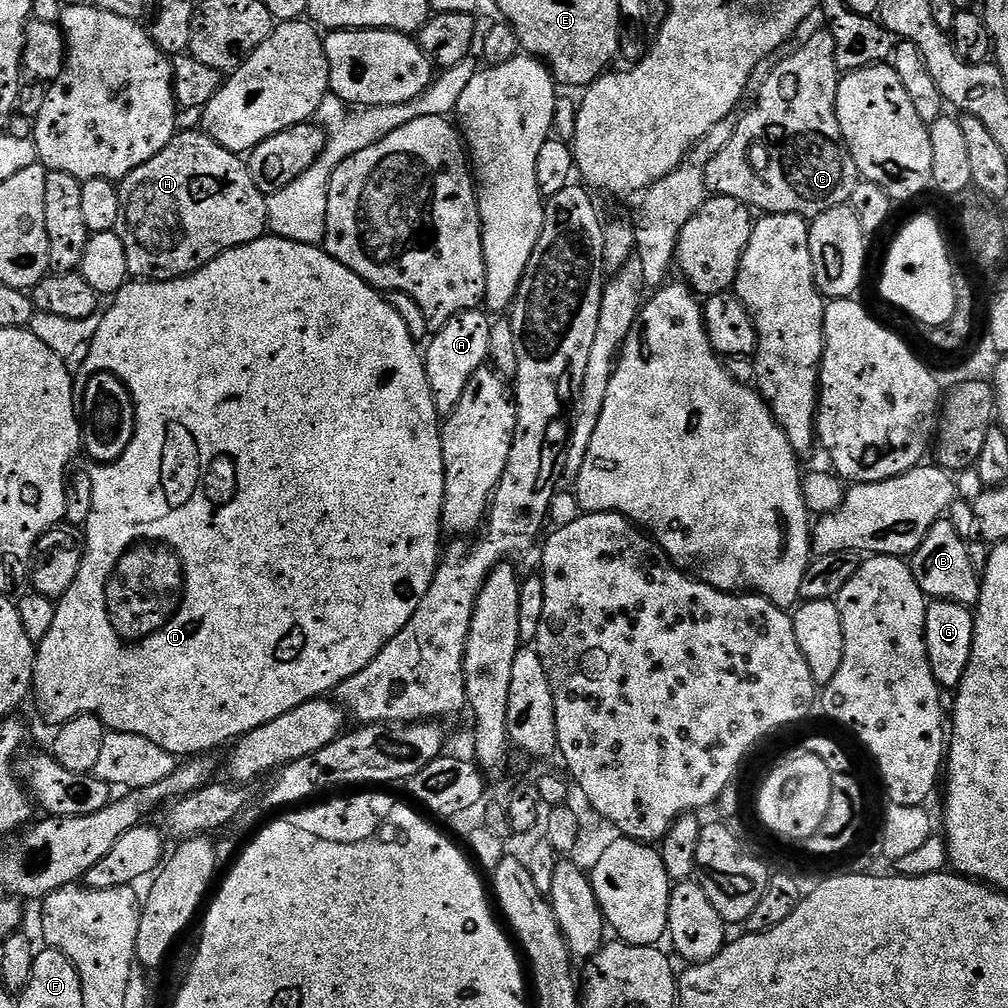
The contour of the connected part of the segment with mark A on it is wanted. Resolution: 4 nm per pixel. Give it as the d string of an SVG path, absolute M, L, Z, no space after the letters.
M484 310L459 312L443 326L435 329L434 335L427 341L428 352L426 348L423 353L424 369L430 382L434 406L441 417L446 418L455 410L462 398L462 390L466 390L470 378L478 369L489 363L488 351L492 348L492 324L488 319L490 319L489 313Z

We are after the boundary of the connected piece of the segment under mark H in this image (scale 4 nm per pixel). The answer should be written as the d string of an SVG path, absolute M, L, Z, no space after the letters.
M200 130L177 131L163 150L125 176L118 187L120 209L116 233L122 238L122 246L126 246L129 277L138 280L176 280L179 276L191 276L223 252L261 239L268 228L268 202L258 186L254 186L247 163Z

